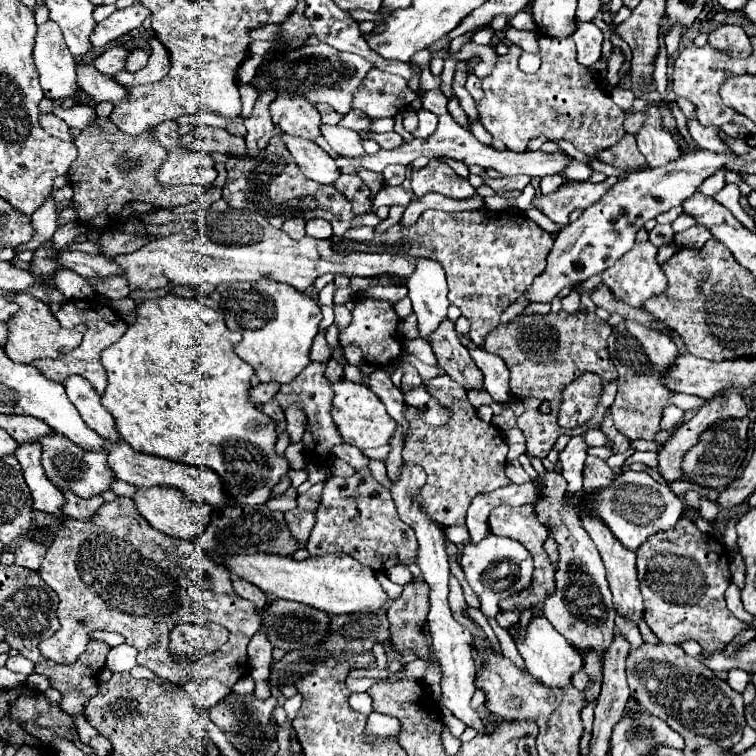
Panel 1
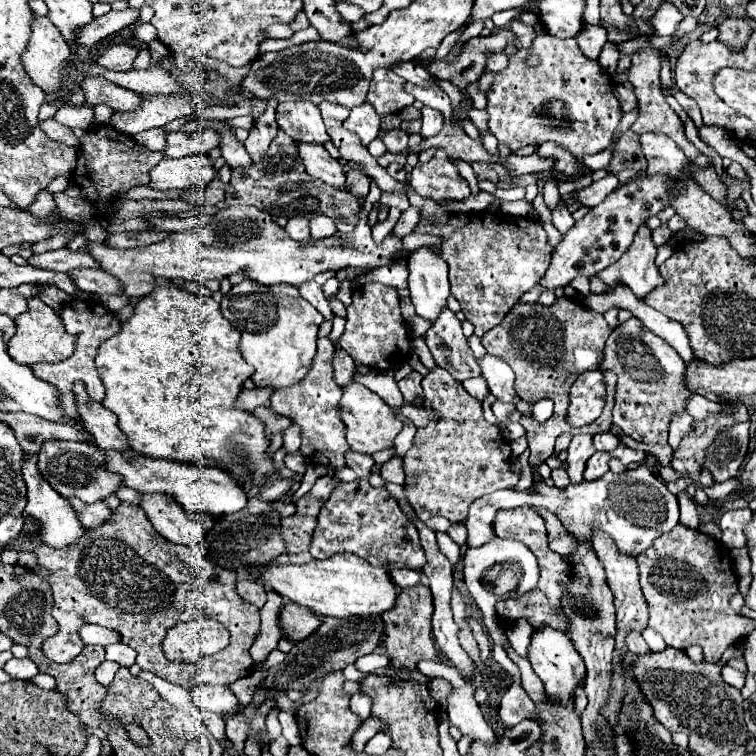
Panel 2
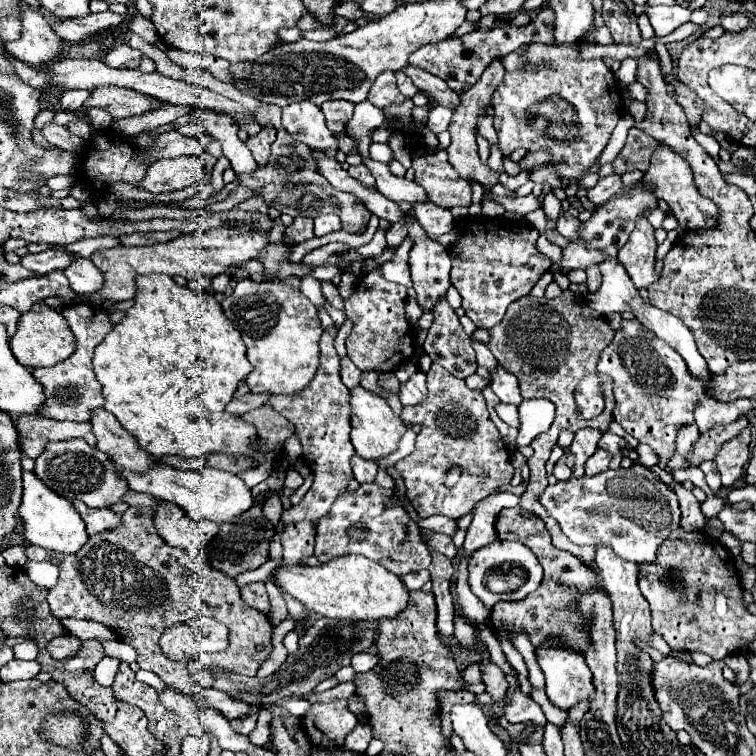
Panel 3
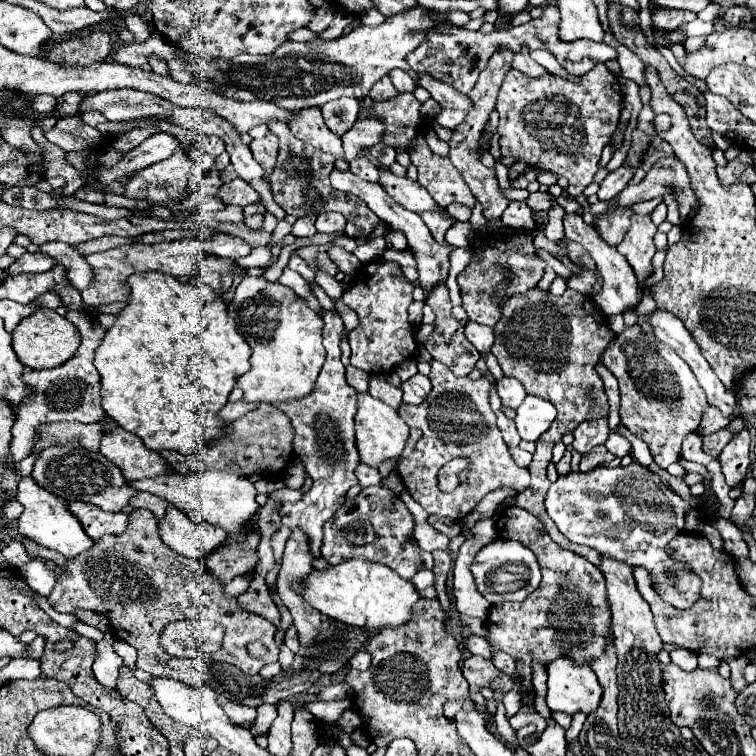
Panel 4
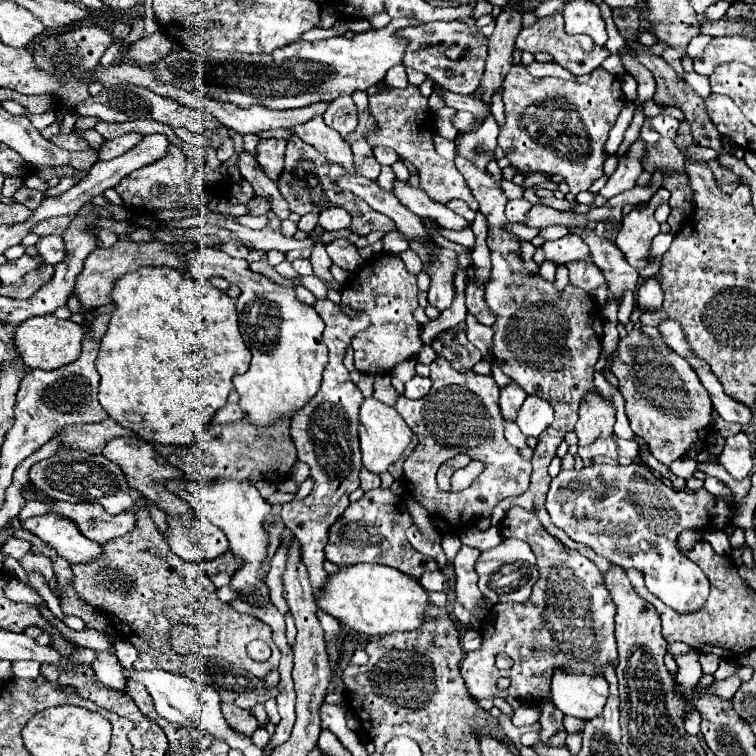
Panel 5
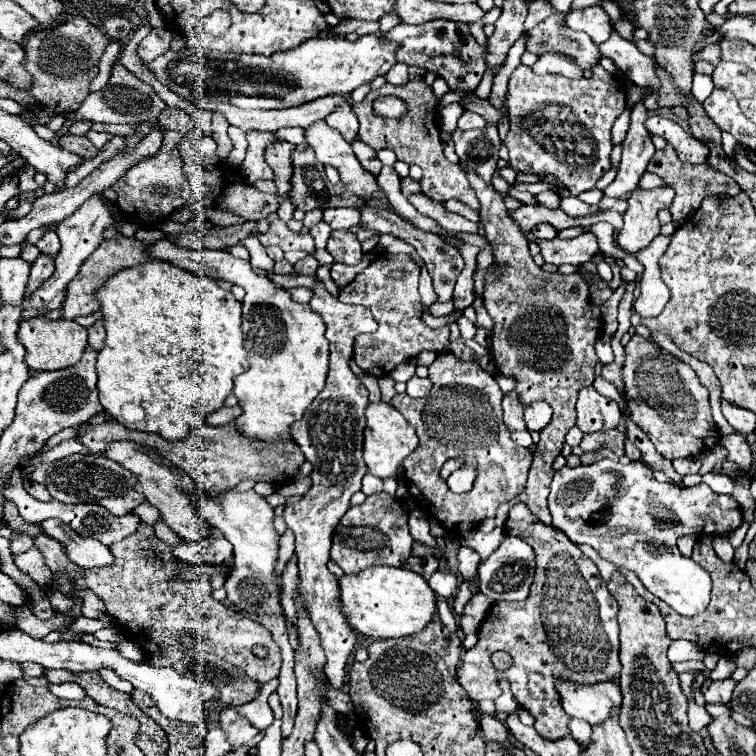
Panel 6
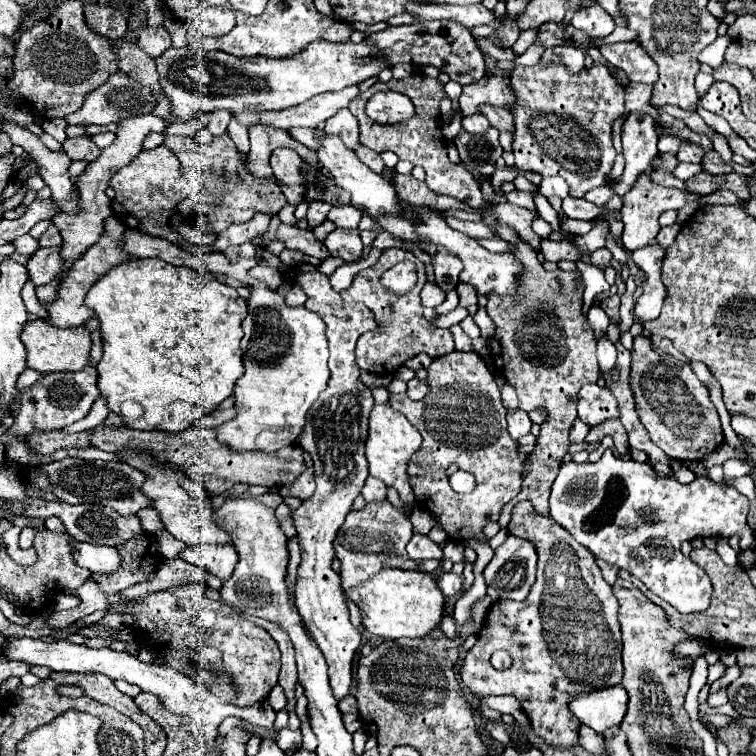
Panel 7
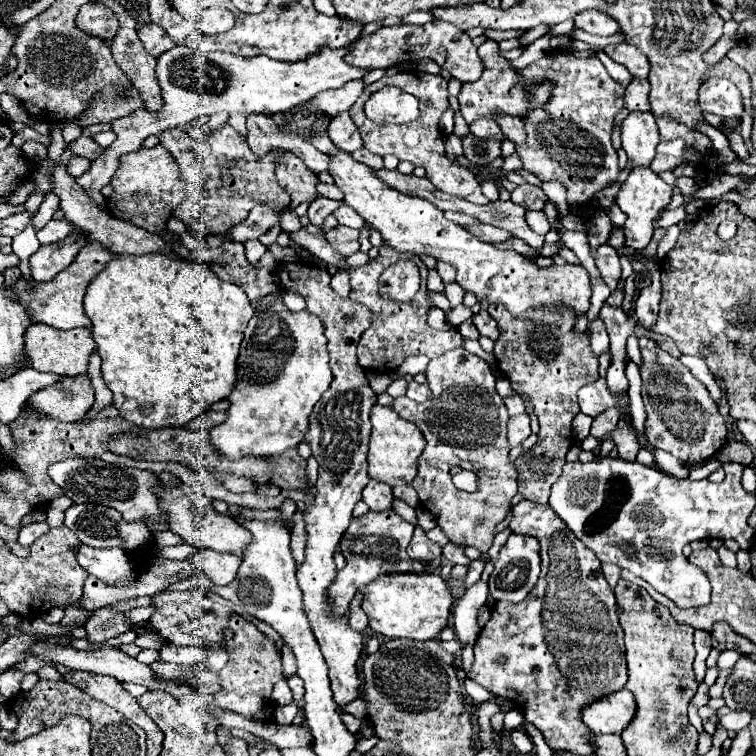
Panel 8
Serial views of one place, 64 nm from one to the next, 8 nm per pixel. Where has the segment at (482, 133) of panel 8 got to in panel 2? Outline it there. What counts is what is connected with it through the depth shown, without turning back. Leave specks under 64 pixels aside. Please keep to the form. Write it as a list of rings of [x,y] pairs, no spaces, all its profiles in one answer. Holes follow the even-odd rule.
[[[424,106],[424,108],[422,108],[422,130],[420,130],[420,134],[422,134],[424,138],[436,136],[436,132],[440,132],[442,126],[444,126],[444,116],[442,116],[442,112]]]

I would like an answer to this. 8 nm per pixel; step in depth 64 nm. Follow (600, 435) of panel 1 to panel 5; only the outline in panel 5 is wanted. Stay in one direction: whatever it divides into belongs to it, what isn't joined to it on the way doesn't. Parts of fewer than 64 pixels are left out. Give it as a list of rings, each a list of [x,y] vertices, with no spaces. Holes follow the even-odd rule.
[[[618,440],[618,448],[620,448],[622,458],[638,460],[638,444],[634,440]]]

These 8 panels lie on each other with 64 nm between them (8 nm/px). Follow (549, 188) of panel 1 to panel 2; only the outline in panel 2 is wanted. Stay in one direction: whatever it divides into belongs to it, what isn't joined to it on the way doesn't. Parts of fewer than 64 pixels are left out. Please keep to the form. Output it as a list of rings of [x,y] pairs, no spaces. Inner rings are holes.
[[[548,180],[544,190],[542,190],[542,194],[544,194],[544,202],[546,202],[546,206],[550,210],[554,210],[560,204],[560,192],[556,188],[556,180]]]

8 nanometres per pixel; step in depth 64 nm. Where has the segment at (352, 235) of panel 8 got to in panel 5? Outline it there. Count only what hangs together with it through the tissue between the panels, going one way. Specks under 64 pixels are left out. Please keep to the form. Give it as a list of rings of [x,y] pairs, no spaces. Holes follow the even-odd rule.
[[[348,238],[332,240],[330,244],[326,244],[326,252],[334,264],[338,264],[350,272],[354,272],[366,264],[366,260],[358,252],[358,246],[348,242]]]

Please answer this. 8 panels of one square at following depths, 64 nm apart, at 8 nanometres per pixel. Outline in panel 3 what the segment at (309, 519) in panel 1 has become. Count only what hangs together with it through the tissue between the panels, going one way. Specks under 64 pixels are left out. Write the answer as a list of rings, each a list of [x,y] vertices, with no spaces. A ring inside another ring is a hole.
[[[288,524],[284,526],[282,546],[284,546],[284,568],[306,566],[302,558],[310,558],[314,554],[314,536],[316,528],[312,524]]]

